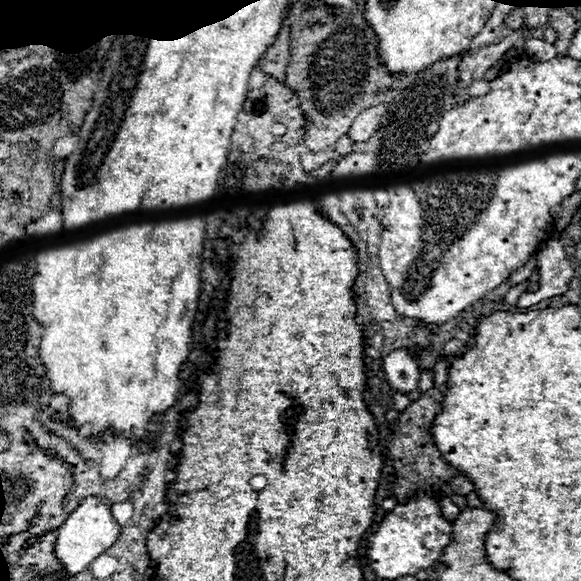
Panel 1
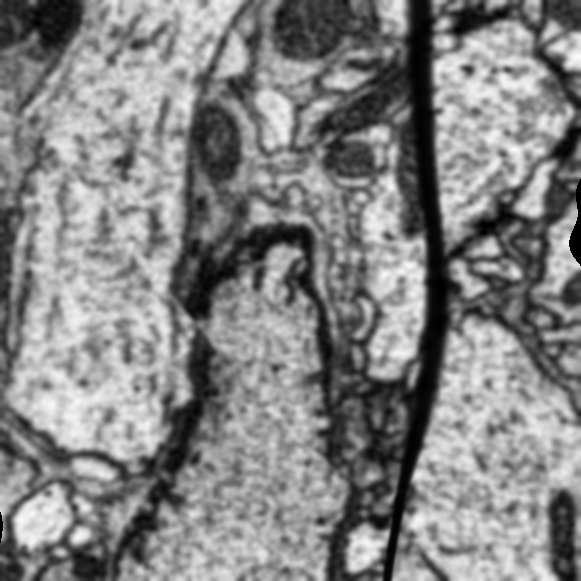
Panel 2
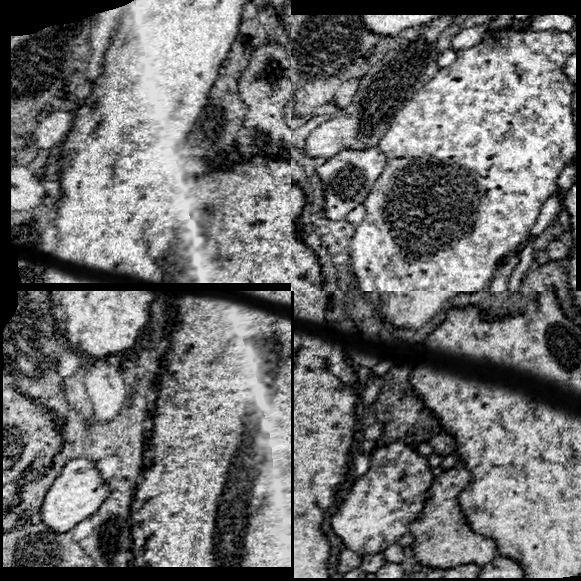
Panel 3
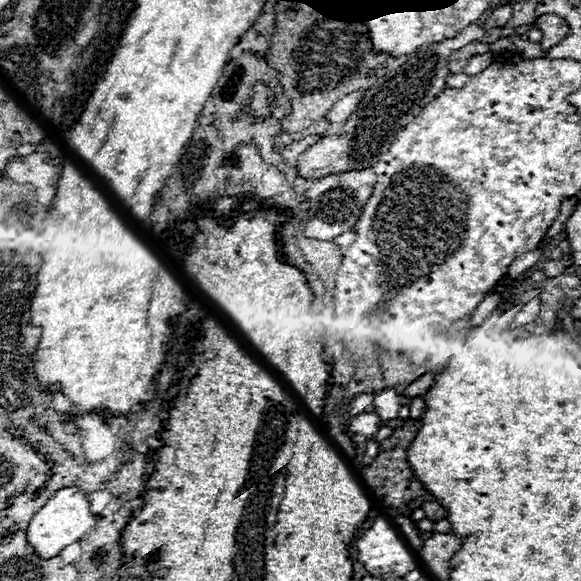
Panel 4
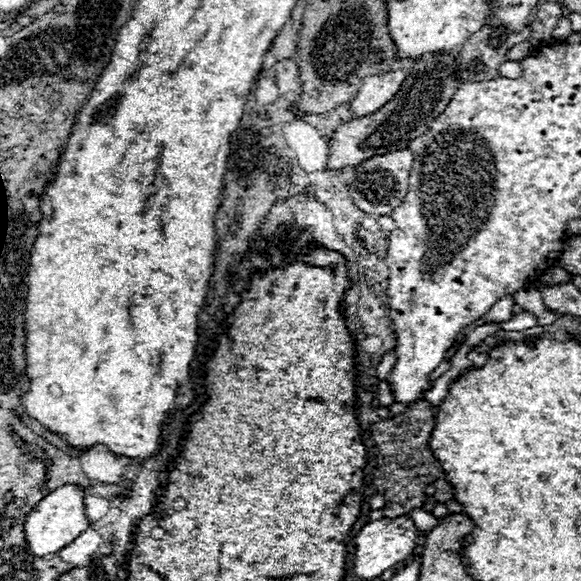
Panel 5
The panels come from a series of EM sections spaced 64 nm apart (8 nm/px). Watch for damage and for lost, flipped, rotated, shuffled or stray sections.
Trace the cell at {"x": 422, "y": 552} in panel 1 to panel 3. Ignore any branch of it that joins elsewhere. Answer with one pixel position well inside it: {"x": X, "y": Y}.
{"x": 379, "y": 510}

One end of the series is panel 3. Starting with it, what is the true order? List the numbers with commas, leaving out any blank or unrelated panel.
3, 4, 1, 5, 2

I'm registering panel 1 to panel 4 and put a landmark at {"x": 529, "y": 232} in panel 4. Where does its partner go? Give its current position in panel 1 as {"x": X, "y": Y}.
{"x": 565, "y": 175}

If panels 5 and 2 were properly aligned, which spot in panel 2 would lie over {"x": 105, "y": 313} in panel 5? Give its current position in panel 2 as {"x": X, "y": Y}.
{"x": 93, "y": 308}

